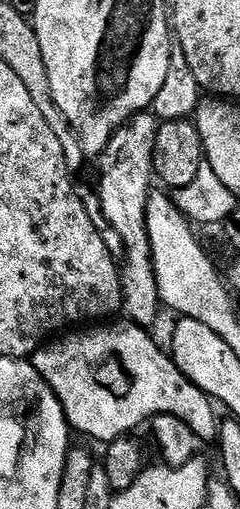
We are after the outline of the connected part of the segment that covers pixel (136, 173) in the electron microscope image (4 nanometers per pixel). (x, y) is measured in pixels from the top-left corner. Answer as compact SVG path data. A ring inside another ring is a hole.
M151 112L136 114L127 125L121 125L104 152L98 158L100 164L100 205L104 208L104 221L118 231L124 243L122 254L122 284L124 286L123 312L127 320L136 325L151 327L162 308L158 279L152 262L152 243L148 234L148 196L154 191L154 170L156 168L156 131L158 121Z

